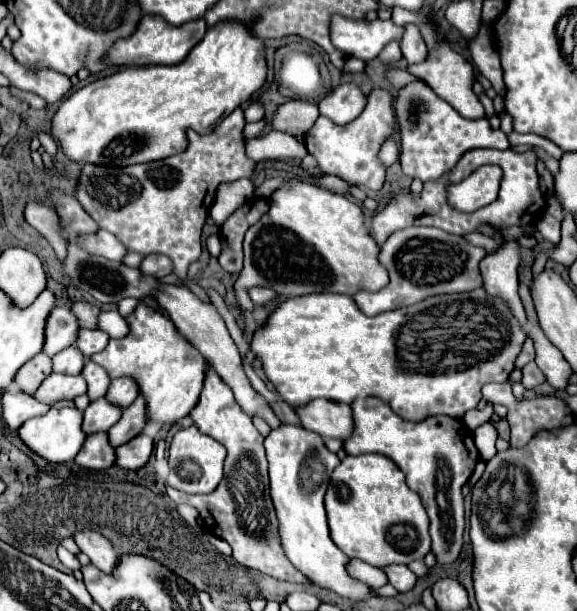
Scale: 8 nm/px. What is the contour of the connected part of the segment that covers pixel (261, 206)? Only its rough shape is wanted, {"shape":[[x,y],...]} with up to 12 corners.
{"shape":[[250,200],[220,228],[220,264],[242,270],[244,232],[268,212],[268,200]]}

